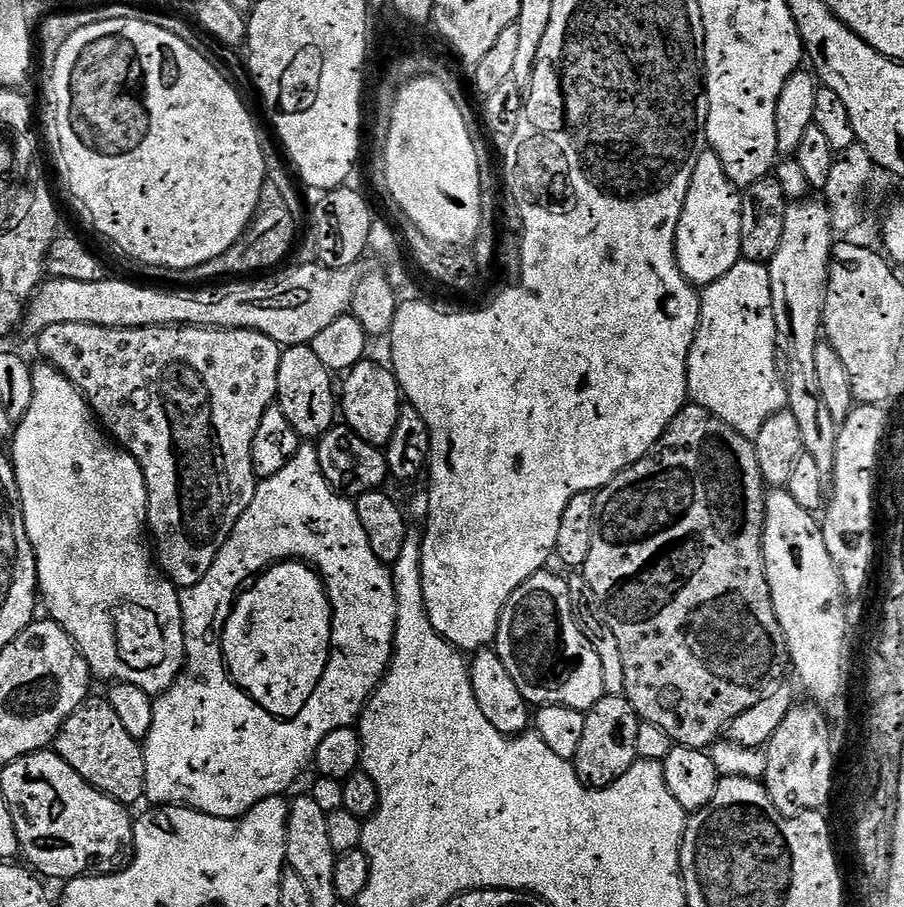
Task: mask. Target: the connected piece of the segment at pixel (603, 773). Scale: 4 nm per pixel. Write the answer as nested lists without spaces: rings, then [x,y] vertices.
[[[605,694],[586,714],[586,730],[574,761],[578,778],[590,788],[609,788],[638,757],[638,730],[642,721],[623,695]]]

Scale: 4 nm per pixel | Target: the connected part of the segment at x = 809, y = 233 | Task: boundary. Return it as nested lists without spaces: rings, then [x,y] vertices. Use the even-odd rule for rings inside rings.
[[[814,198],[789,203],[786,226],[782,226],[782,246],[768,264],[770,298],[774,298],[774,326],[778,350],[787,355],[790,372],[783,379],[788,395],[787,411],[794,414],[802,434],[804,452],[814,458],[818,470],[828,478],[835,466],[838,426],[822,398],[816,376],[814,350],[822,343],[824,299],[828,289],[828,263],[832,261],[834,233],[828,205]]]

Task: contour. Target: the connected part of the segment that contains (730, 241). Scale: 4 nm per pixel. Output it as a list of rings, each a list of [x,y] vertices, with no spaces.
[[[711,150],[701,151],[698,166],[694,166],[694,178],[690,178],[690,190],[686,190],[686,202],[682,206],[682,218],[676,227],[676,261],[689,284],[712,284],[730,266],[742,259],[742,192],[730,182],[726,170],[722,170],[722,158]]]

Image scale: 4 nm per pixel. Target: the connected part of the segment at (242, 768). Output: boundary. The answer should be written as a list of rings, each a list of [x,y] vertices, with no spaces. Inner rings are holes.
[[[304,442],[294,454],[294,458],[290,458],[290,462],[286,462],[286,466],[278,470],[278,474],[257,483],[256,493],[250,506],[246,506],[242,518],[238,518],[234,530],[228,535],[228,540],[218,550],[214,558],[214,566],[206,570],[206,578],[202,578],[202,582],[180,592],[180,605],[184,619],[184,667],[180,669],[180,675],[176,677],[176,681],[154,700],[154,726],[150,726],[150,734],[142,742],[146,762],[144,795],[149,801],[152,799],[151,803],[156,806],[192,808],[196,812],[210,814],[214,818],[238,820],[258,802],[271,796],[284,796],[287,788],[303,774],[304,767],[307,764],[309,767],[315,761],[318,746],[322,743],[322,738],[330,734],[330,730],[351,728],[359,721],[360,713],[364,711],[364,706],[371,696],[376,693],[376,687],[380,684],[381,678],[388,670],[388,663],[392,660],[392,643],[396,633],[396,595],[392,585],[392,573],[389,565],[374,558],[374,550],[370,550],[370,542],[366,539],[366,530],[362,530],[362,522],[358,522],[355,503],[349,497],[339,496],[326,482],[322,474],[322,466],[318,462],[316,444]],[[272,556],[308,556],[308,560],[316,560],[316,564],[324,568],[324,576],[328,576],[328,588],[332,588],[332,600],[336,600],[336,656],[332,656],[332,668],[328,668],[328,676],[324,676],[324,684],[320,684],[320,692],[312,696],[312,704],[304,708],[304,716],[300,716],[296,724],[276,724],[276,720],[272,720],[272,716],[264,716],[260,708],[252,708],[252,704],[248,704],[248,700],[244,700],[244,696],[240,696],[240,692],[236,692],[236,688],[228,684],[228,676],[224,676],[224,668],[220,668],[220,624],[224,624],[224,616],[228,616],[228,604],[232,604],[232,588],[236,588],[236,576],[248,576],[248,572],[256,572],[256,568],[260,568],[260,564],[268,564]]]

